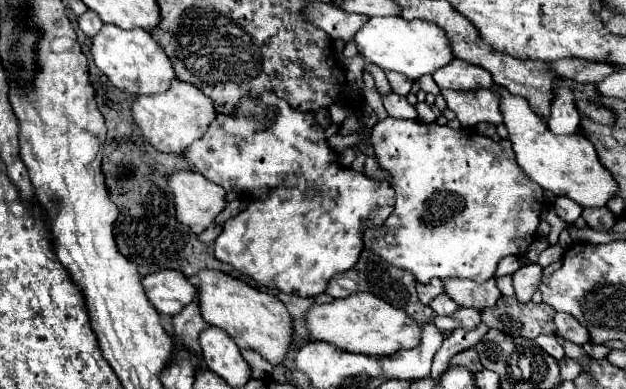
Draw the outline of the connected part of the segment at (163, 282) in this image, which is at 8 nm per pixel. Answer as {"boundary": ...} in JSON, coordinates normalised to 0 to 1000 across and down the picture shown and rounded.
{"boundary":[[[252,697],[227,717],[236,774],[256,810],[281,810],[310,774],[313,738],[284,697]]]}

